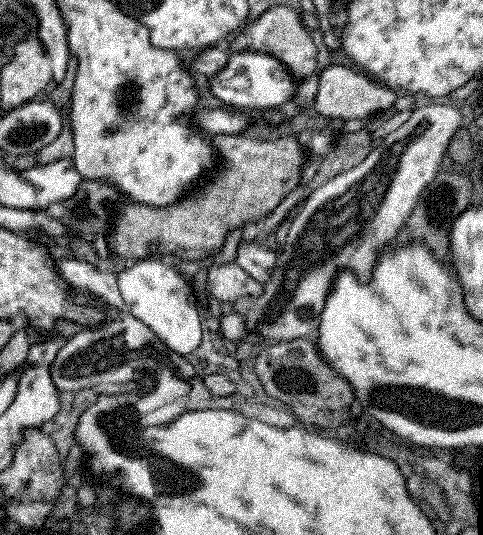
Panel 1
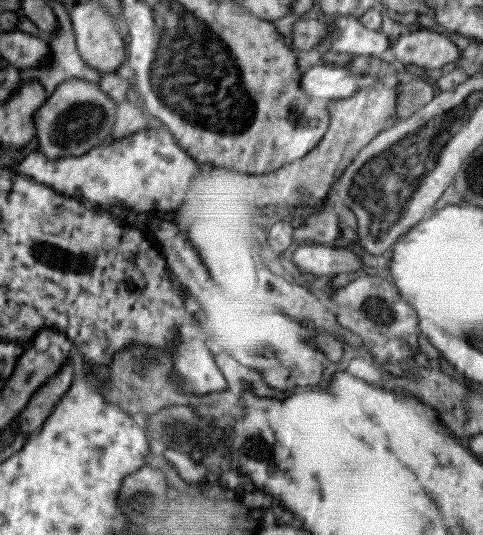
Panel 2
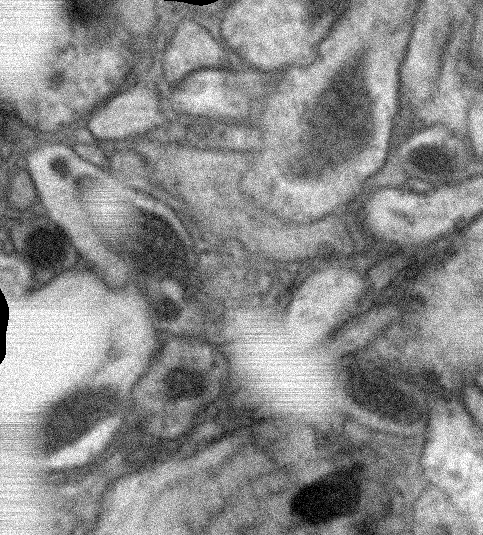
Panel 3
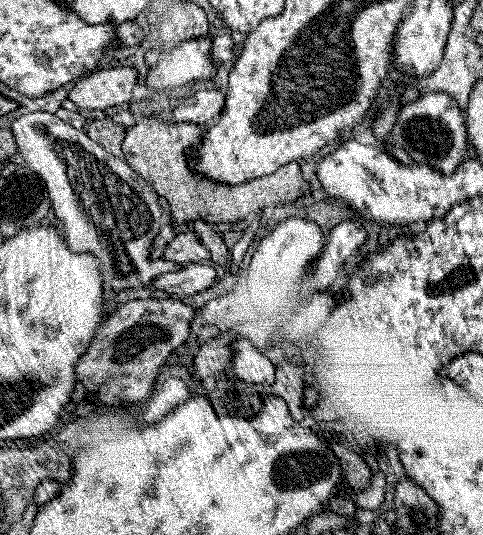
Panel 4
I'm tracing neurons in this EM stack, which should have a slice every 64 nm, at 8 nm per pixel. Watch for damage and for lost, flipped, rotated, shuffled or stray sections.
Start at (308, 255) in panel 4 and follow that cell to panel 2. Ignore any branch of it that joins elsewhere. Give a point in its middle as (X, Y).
(228, 260)

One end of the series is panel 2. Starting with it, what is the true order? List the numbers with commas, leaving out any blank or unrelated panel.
2, 4, 3, 1

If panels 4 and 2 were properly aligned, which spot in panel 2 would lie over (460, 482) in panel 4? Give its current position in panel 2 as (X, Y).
(77, 465)

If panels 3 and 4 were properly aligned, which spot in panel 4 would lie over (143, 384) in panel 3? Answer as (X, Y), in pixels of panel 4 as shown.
(92, 354)

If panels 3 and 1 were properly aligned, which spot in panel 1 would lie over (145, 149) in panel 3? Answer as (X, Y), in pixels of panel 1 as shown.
(334, 133)

